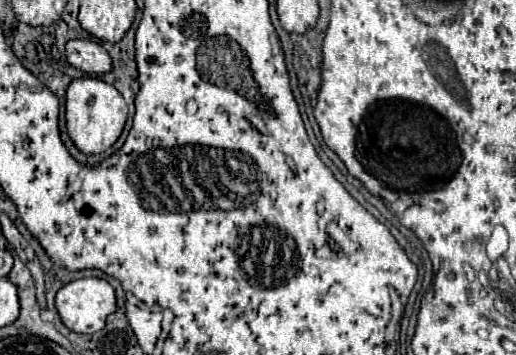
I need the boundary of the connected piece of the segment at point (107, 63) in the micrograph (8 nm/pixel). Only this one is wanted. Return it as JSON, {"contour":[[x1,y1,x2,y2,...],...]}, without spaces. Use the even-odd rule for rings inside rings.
{"contour":[[84,38,66,44,66,60,86,74,104,74,112,68,112,60,100,42]]}

